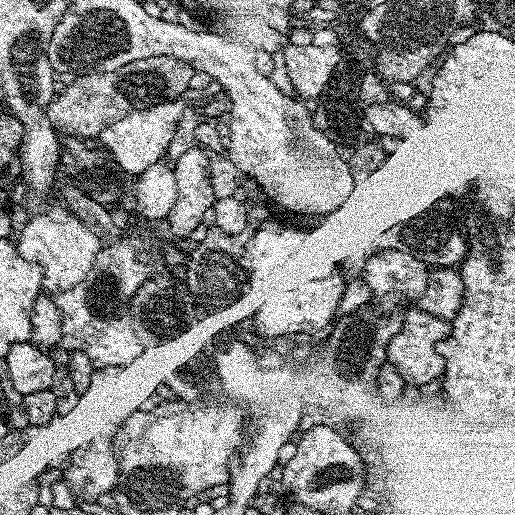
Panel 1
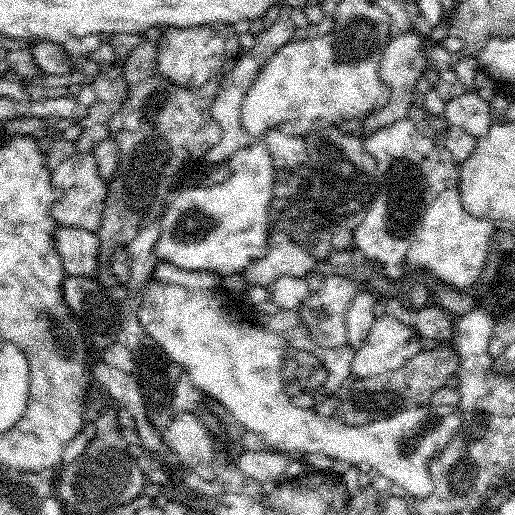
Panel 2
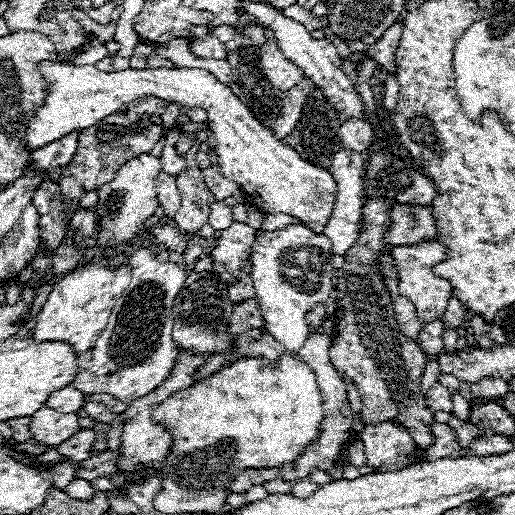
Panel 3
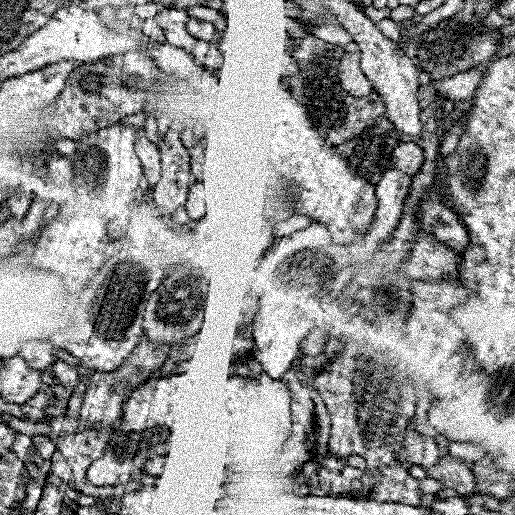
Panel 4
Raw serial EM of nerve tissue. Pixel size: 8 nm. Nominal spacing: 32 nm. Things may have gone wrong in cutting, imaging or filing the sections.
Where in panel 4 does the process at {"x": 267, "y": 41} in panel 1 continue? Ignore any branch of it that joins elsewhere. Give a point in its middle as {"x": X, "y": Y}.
{"x": 203, "y": 30}

